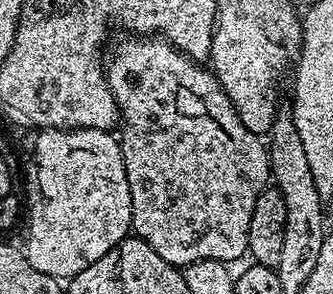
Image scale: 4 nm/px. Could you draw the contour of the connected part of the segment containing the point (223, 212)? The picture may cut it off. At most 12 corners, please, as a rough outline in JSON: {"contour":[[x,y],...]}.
{"contour":[[159,36],[106,62],[131,233],[245,257],[268,146]]}

